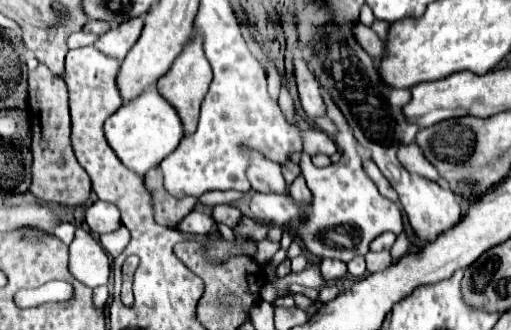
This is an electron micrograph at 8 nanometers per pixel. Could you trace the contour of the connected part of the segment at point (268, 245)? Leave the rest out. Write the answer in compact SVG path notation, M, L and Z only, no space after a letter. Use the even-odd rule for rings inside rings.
M268 237L266 239L262 239L260 243L258 243L258 253L256 253L256 261L260 261L260 263L264 263L264 261L268 261L276 251L280 249L280 243L278 241L270 241Z

